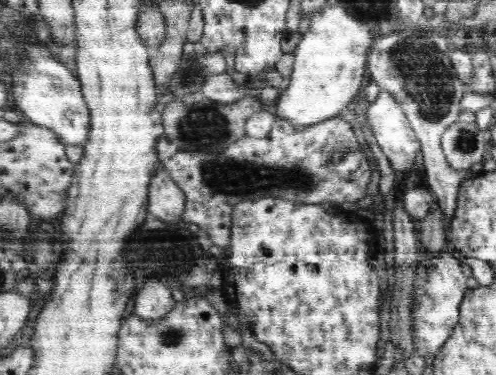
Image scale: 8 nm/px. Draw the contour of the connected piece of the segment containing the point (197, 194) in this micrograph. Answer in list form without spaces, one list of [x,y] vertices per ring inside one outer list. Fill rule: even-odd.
[[[341,114],[338,117],[335,117],[333,120],[328,120],[327,122],[322,122],[316,125],[311,125],[308,127],[303,126],[293,126],[289,124],[289,122],[285,122],[285,120],[281,120],[280,118],[276,118],[273,128],[266,136],[262,138],[251,138],[245,137],[238,139],[235,143],[230,143],[225,150],[223,151],[199,151],[199,150],[189,150],[187,148],[181,148],[180,146],[174,146],[169,154],[162,157],[162,165],[167,170],[167,173],[175,180],[175,183],[185,192],[185,209],[182,215],[181,221],[185,222],[187,225],[190,223],[195,223],[198,225],[212,240],[212,243],[219,246],[220,248],[224,248],[227,250],[229,246],[229,239],[231,239],[231,213],[233,211],[233,207],[237,205],[237,203],[241,203],[243,201],[255,201],[255,199],[261,199],[263,197],[276,197],[277,199],[288,199],[289,201],[295,201],[298,203],[311,203],[311,204],[321,204],[326,202],[334,202],[339,203],[344,207],[353,207],[354,203],[358,202],[359,199],[363,199],[365,195],[367,195],[367,185],[369,185],[369,175],[371,175],[371,169],[369,168],[369,164],[365,163],[365,154],[361,151],[361,147],[359,147],[357,138],[355,138],[355,131],[349,123],[345,123],[343,119],[341,119]],[[333,145],[339,145],[339,147],[345,147],[347,151],[339,151],[339,155],[345,155],[345,153],[359,153],[361,154],[361,165],[357,167],[357,179],[347,179],[347,175],[343,177],[341,173],[333,173],[333,171],[323,171],[323,169],[337,169],[337,165],[335,165],[335,157],[337,155],[333,155],[333,153],[337,153],[337,151],[331,151],[333,149]]]

